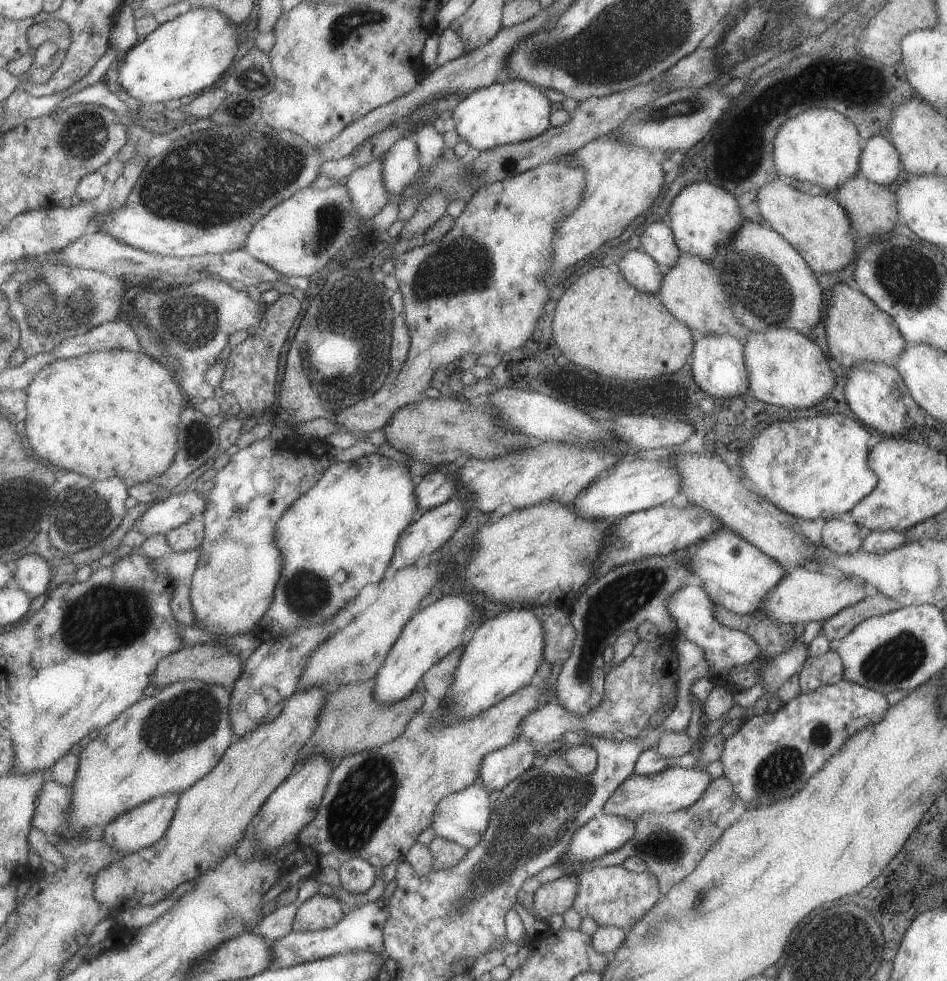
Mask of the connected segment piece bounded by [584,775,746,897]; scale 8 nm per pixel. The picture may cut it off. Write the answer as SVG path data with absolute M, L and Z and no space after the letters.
M723 776L710 780L701 796L687 808L676 810L667 814L647 813L635 820L635 834L623 847L602 857L593 859L584 867L608 867L620 865L626 858L637 857L646 864L646 870L651 872L658 880L658 891L663 896L674 884L681 882L701 860L701 857L709 850L709 847L721 836L721 833L733 824L745 810L744 802L737 799L732 791L730 782Z

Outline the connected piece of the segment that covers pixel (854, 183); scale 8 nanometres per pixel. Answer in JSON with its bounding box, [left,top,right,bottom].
[833,175,900,236]

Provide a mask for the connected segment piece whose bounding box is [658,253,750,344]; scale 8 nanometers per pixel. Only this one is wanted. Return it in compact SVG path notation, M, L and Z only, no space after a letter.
M686 253L680 254L678 262L671 269L664 270L658 296L667 310L695 336L731 335L744 344L750 333L749 329L738 322L727 304L721 286L713 274L712 266L697 257L691 257Z

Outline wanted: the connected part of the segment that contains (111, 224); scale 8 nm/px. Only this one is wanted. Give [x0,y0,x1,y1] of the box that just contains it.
[93,125,326,257]

